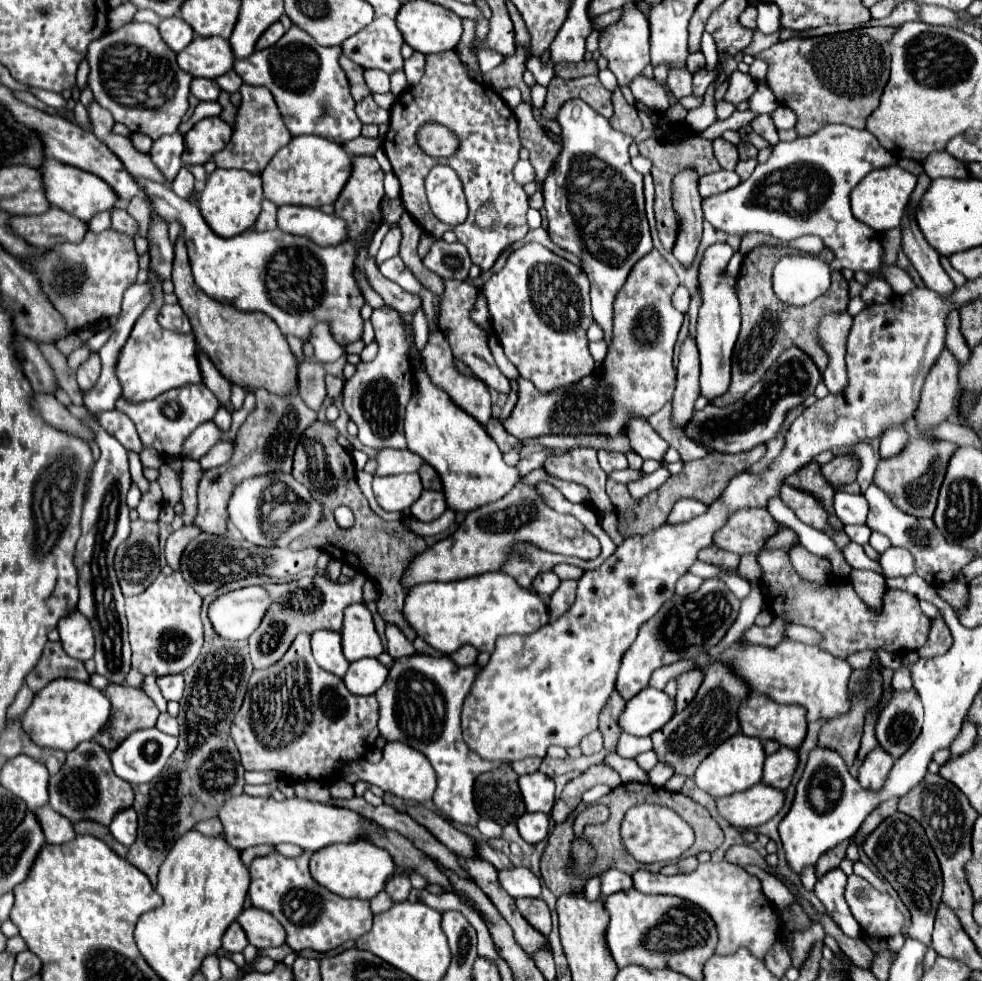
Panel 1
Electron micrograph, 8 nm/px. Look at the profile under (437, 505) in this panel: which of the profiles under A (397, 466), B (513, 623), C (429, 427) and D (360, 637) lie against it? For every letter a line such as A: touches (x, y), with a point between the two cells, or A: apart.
A: apart
B: apart
C: touches (444, 498)
D: apart

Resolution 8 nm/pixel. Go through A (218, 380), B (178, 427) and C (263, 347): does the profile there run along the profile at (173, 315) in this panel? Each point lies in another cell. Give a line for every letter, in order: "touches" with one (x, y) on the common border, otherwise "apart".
A: apart
B: apart
C: touches (185, 315)

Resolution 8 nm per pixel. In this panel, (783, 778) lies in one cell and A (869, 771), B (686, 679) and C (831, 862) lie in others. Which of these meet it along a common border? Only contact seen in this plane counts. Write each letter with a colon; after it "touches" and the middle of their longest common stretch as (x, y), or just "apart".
A: apart
B: apart
C: apart

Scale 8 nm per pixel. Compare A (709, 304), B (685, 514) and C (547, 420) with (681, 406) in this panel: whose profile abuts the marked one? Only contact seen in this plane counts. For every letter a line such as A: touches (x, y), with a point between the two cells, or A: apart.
A: touches (699, 365)
B: apart
C: touches (674, 385)

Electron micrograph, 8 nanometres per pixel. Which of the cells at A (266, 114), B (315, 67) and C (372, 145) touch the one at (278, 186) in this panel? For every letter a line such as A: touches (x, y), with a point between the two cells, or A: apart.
A: touches (275, 153)
B: touches (321, 137)
C: touches (347, 151)

